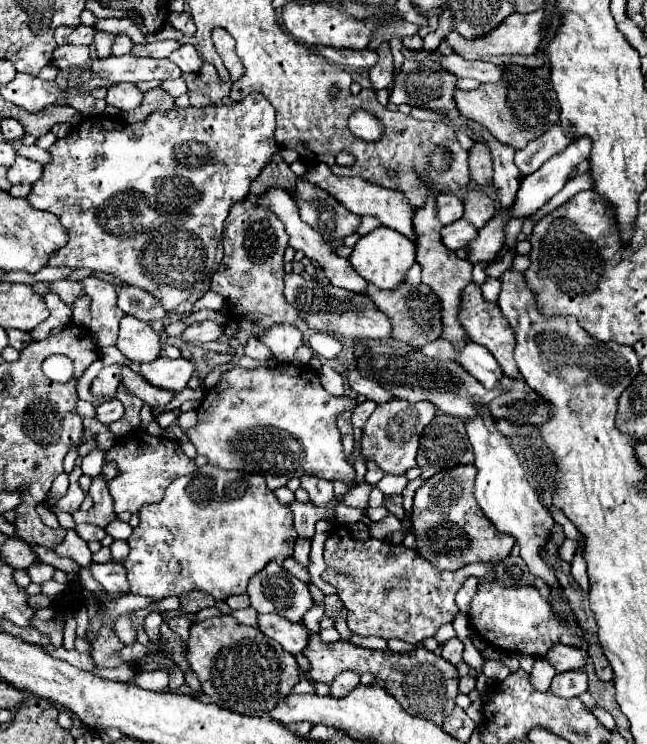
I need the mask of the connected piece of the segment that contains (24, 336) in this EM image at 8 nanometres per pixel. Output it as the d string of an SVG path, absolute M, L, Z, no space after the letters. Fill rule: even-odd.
M8 330L8 336L10 336L10 346L12 348L16 348L18 352L26 346L26 344L30 344L32 342L32 336L28 334L28 332L22 332L22 330Z

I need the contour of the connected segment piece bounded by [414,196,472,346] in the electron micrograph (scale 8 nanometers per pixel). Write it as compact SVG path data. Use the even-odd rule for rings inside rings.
M428 196L426 204L416 210L416 218L414 218L414 226L416 226L416 260L422 266L422 282L428 284L440 296L440 302L442 302L442 324L444 324L442 336L448 338L452 344L462 346L464 342L468 342L468 336L464 334L464 330L462 330L462 326L460 326L456 316L458 316L460 294L472 282L472 262L460 260L454 250L450 250L450 248L446 248L442 244L442 238L440 238L442 224L436 220L434 202L436 202L436 196Z

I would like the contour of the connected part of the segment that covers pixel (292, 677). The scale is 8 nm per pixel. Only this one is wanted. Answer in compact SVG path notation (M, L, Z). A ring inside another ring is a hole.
M216 616L206 622L194 624L190 628L190 638L186 646L188 646L188 664L198 674L202 690L210 698L210 702L238 714L262 716L264 712L280 704L290 694L290 690L300 682L300 668L292 654L288 654L276 640L272 642L272 638L264 636L258 628L238 624L232 616Z

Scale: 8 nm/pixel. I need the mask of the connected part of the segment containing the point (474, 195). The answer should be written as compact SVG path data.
M476 188L464 194L464 216L472 222L478 230L488 224L492 218L492 198Z

